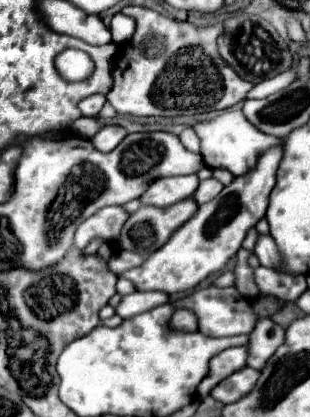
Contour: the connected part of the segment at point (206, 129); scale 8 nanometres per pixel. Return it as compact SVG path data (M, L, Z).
M226 110L226 112L222 112L218 118L214 118L210 122L196 124L194 130L196 130L196 134L202 140L202 158L204 158L204 164L208 168L226 168L234 176L250 172L250 168L256 166L258 158L266 150L282 144L282 138L264 134L254 124L250 124L244 118L242 110Z

